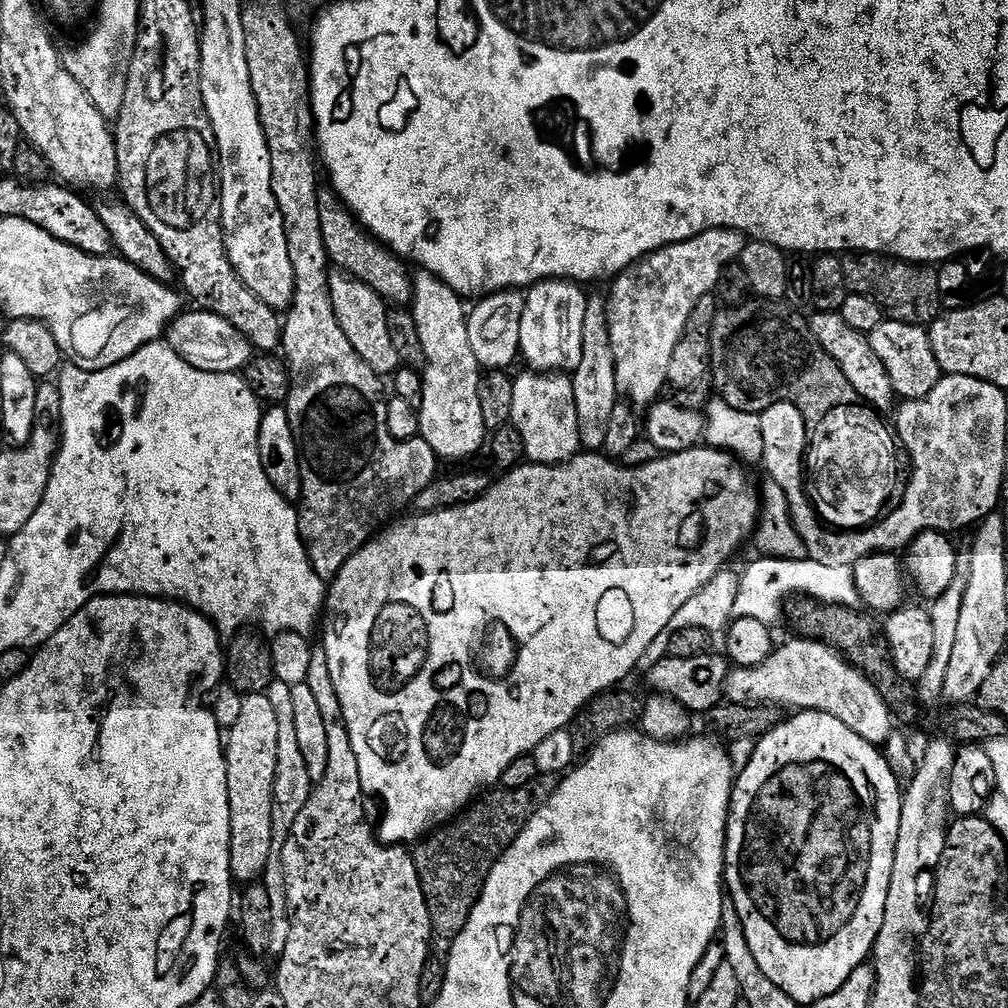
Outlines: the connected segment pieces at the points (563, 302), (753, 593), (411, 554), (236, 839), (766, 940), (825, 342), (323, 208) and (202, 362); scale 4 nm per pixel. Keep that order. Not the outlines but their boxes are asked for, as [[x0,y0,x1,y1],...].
[[519,280,588,374],[734,558,861,626],[322,446,760,846],[227,692,278,886],[724,710,904,1006],[810,310,898,414],[318,190,412,306],[166,310,254,374]]

